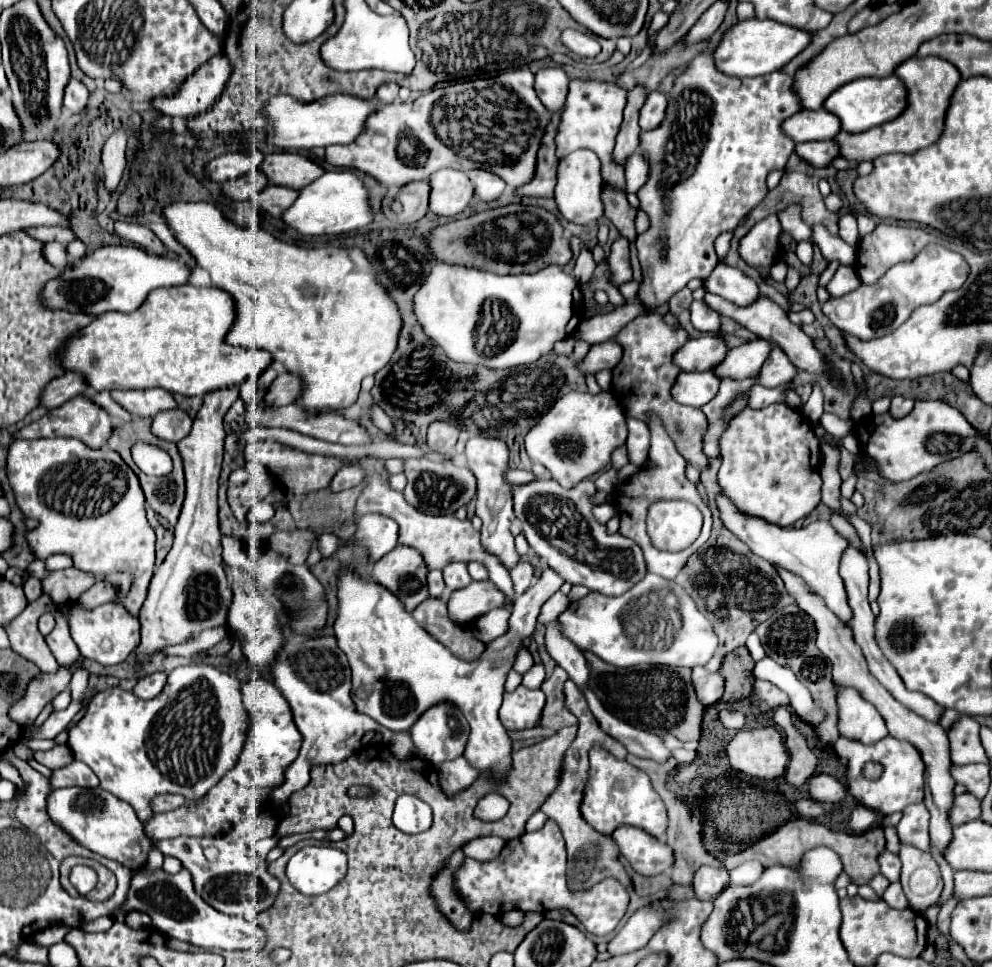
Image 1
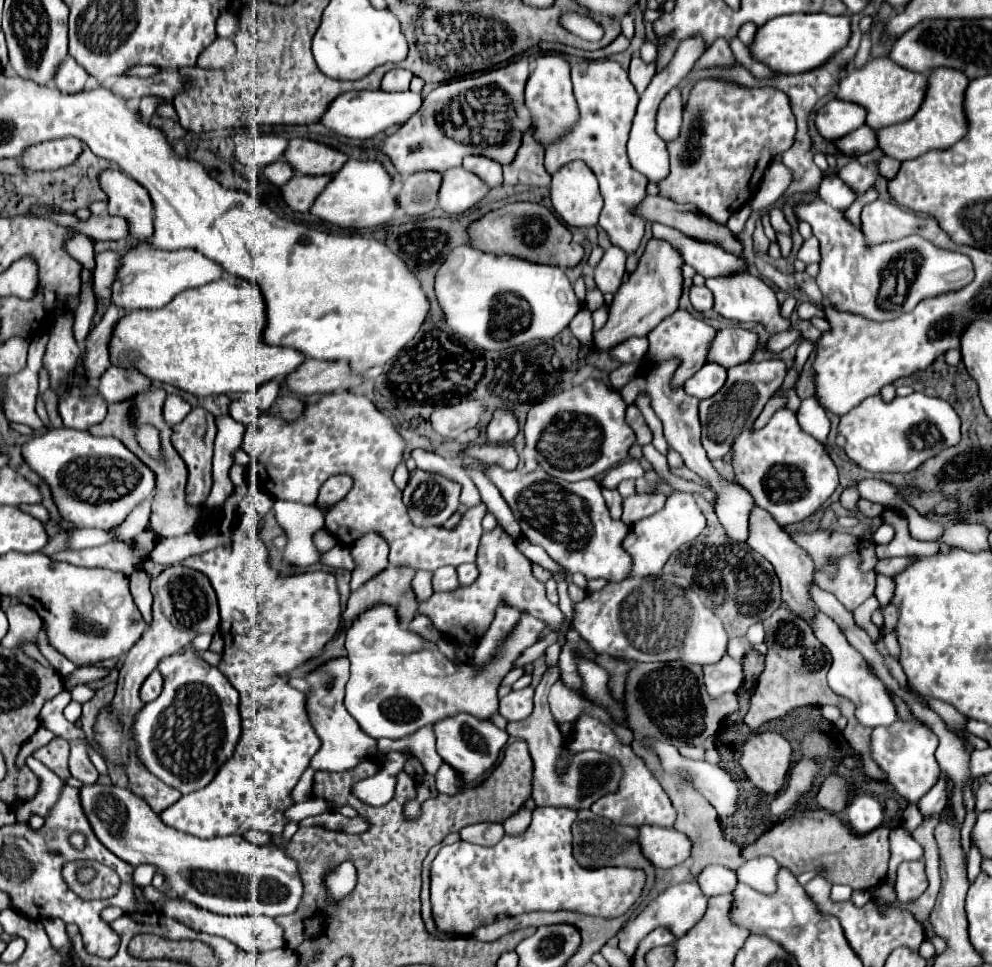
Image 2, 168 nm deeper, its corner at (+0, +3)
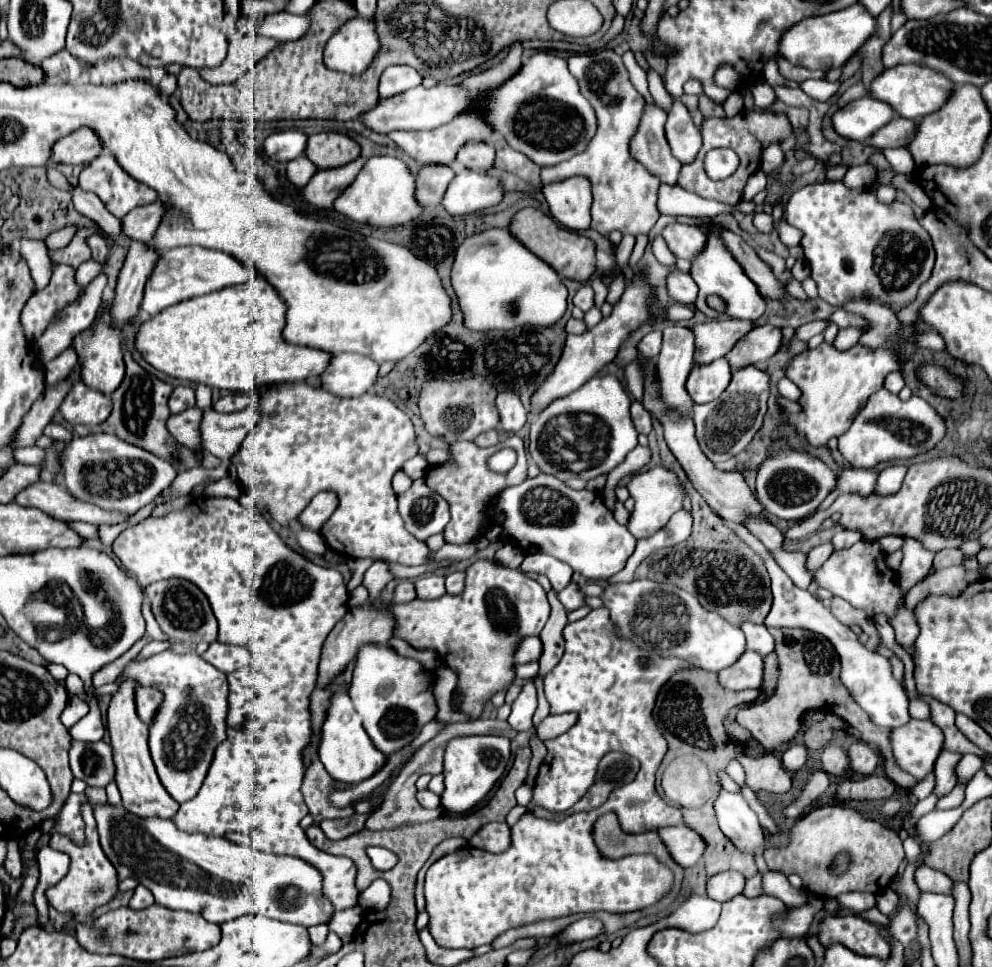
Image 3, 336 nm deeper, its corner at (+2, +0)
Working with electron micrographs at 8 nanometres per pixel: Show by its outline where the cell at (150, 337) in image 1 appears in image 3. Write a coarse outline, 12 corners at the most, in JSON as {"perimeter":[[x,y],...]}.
{"perimeter":[[263,276],[149,318],[137,348],[231,392],[319,378]]}

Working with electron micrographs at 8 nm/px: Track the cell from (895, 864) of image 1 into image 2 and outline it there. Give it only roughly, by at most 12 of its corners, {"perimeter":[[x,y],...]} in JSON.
{"perimeter":[[905,861],[895,891],[905,903],[927,889],[925,863]]}

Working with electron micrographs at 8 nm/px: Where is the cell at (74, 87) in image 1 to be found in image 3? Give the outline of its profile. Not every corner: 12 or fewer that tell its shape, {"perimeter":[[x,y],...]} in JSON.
{"perimeter":[[69,50],[41,62],[49,80],[73,82],[81,64]]}

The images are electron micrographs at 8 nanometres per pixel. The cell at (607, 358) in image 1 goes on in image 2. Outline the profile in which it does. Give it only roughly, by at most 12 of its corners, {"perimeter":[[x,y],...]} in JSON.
{"perimeter":[[631,337],[611,347],[617,363],[635,363],[647,353],[645,337]]}

